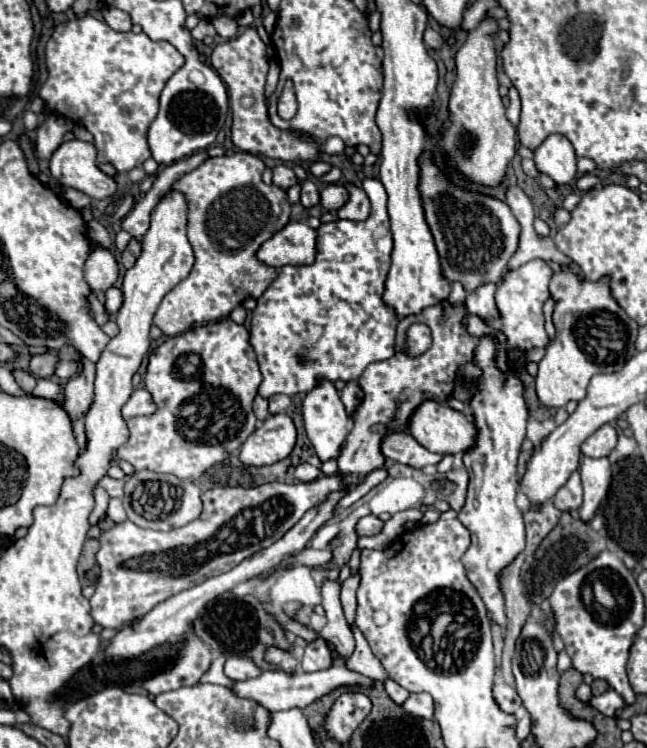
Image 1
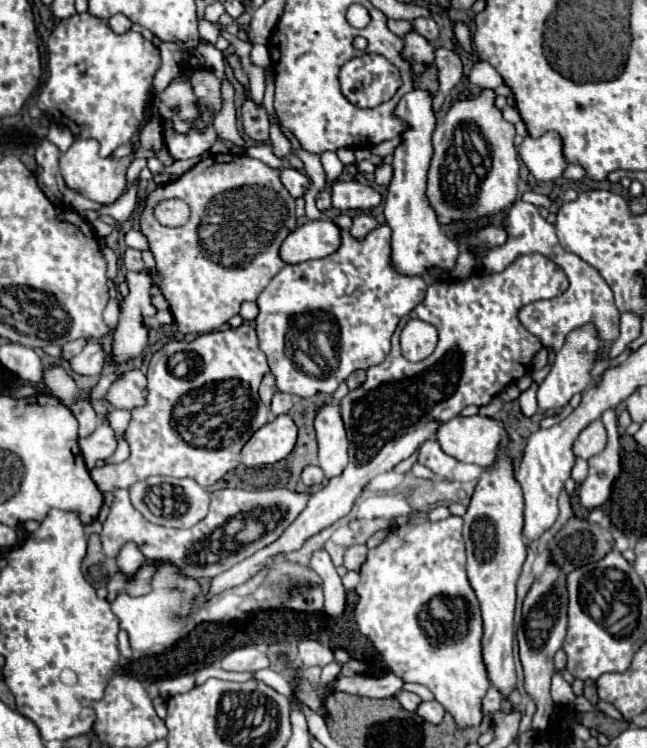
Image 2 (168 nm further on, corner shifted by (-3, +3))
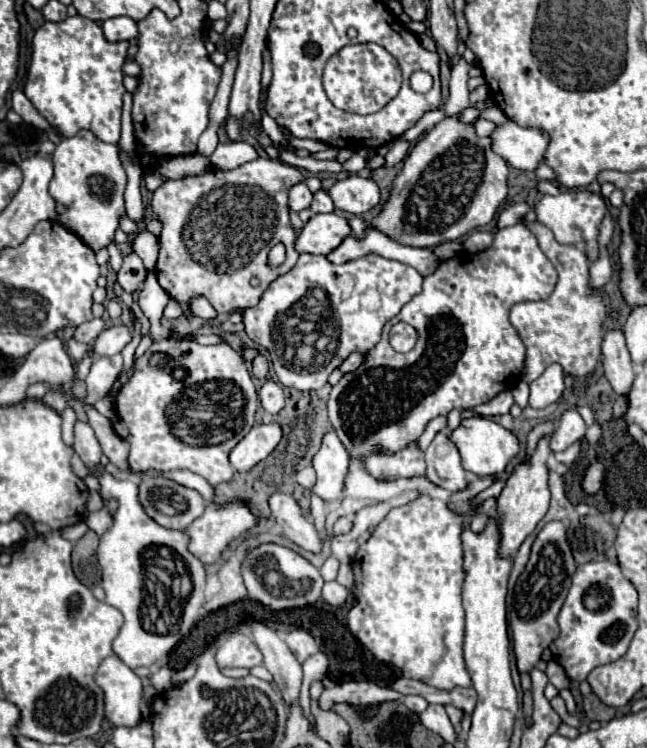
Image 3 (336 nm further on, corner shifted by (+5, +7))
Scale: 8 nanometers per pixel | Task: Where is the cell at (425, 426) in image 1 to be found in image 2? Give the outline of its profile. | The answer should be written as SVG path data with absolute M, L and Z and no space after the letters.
M457 415L439 427L435 437L447 455L485 469L495 461L503 427L491 417Z

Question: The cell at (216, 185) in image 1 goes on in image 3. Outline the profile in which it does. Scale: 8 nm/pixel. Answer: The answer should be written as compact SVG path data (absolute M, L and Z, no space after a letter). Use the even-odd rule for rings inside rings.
M259 157L233 171L219 171L213 167L205 175L167 181L153 193L153 199L151 199L153 219L161 221L163 225L163 231L159 237L161 249L159 249L159 261L157 261L155 273L157 273L159 285L181 303L187 317L191 317L191 311L189 311L191 295L205 295L217 313L239 311L239 309L255 307L263 291L279 275L285 275L287 271L291 271L299 253L295 251L297 235L289 221L287 193L295 183L301 183L301 181L305 181L305 177L297 167L285 165L279 159ZM277 243L283 243L287 247L287 259L283 265L271 269L267 265L267 253ZM251 277L257 277L261 283L257 287L251 287L249 283Z

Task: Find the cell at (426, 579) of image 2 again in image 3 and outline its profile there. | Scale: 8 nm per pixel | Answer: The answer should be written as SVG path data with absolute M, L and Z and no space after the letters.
M423 495L407 505L391 509L357 551L355 587L359 589L359 601L347 615L349 631L375 655L375 659L391 663L403 673L403 677L423 681L435 689L471 687L471 677L463 661L465 611L461 589L465 571L461 533L463 517L449 509L445 501Z

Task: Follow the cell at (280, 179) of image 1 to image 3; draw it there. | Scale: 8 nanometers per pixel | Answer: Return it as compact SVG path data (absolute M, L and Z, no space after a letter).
M305 183L293 185L291 191L289 191L289 209L291 211L309 209L311 207L311 199L313 199L313 193L307 189Z

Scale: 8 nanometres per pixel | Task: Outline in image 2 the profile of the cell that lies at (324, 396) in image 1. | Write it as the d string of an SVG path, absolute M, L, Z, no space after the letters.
M323 403L315 413L315 433L319 443L319 467L331 479L347 465L347 433L339 405Z

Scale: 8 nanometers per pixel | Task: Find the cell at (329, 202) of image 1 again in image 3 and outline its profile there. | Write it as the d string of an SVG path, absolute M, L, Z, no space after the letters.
M349 175L347 179L337 181L329 195L337 209L353 215L367 213L379 203L379 187L373 183L373 179L359 175Z

